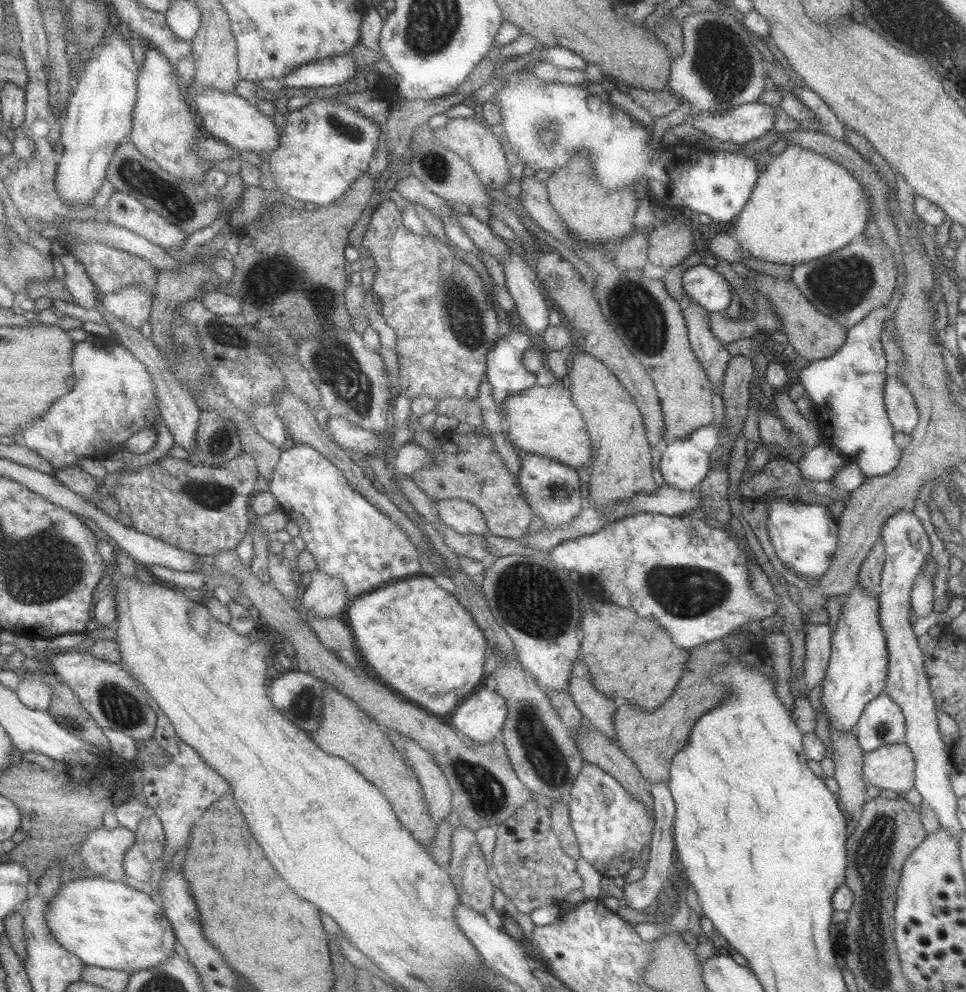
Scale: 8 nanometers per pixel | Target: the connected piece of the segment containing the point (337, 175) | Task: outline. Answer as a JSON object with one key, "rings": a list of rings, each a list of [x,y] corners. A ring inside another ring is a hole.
{"rings":[[[316,97],[309,105],[288,114],[284,133],[281,138],[281,146],[280,148],[274,150],[272,157],[272,166],[275,172],[276,180],[281,184],[282,190],[291,195],[294,200],[302,200],[302,202],[308,204],[311,207],[330,205],[350,192],[357,180],[362,175],[365,175],[368,170],[370,170],[370,164],[374,162],[374,158],[376,158],[376,152],[378,152],[378,148],[380,148],[380,144],[382,144],[382,130],[384,127],[385,126],[382,128],[379,122],[371,119],[368,115],[365,115],[363,112],[352,108],[346,103],[337,101],[334,97]]]}

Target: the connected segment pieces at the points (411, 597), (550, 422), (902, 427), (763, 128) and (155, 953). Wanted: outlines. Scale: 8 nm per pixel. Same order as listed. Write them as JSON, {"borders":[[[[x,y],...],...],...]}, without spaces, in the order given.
{"borders":[[[[418,574],[367,592],[353,601],[349,608],[357,643],[368,662],[386,678],[388,684],[434,714],[454,714],[466,699],[485,686],[488,677],[486,660],[492,651],[492,642],[478,624],[475,614],[459,597],[455,592],[438,586],[434,577]]],[[[558,381],[550,386],[532,387],[510,395],[505,420],[512,425],[508,434],[518,451],[544,455],[580,468],[589,466],[593,460],[588,424],[582,420],[584,414],[580,412],[577,401],[573,399],[573,391]]],[[[898,375],[887,376],[884,385],[884,402],[895,432],[912,434],[920,419],[919,410],[916,408],[913,392],[910,392]]],[[[754,101],[734,107],[725,113],[704,111],[701,115],[690,118],[694,128],[704,132],[707,138],[745,144],[773,129],[774,113],[774,105]]],[[[104,877],[70,880],[47,906],[47,921],[53,935],[85,960],[89,966],[136,972],[161,967],[175,953],[177,937],[173,921],[142,890],[124,881]]]]}

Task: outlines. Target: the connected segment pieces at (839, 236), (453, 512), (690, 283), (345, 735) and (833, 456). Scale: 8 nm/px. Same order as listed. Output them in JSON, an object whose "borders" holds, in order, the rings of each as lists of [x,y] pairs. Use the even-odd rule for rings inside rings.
{"borders":[[[[789,144],[760,172],[732,234],[752,256],[794,267],[839,251],[862,236],[869,216],[869,200],[847,168],[808,148]]],[[[458,498],[437,501],[436,508],[439,511],[441,520],[462,534],[486,535],[490,533],[491,527],[485,512],[469,500]]],[[[702,263],[684,272],[682,288],[692,301],[708,310],[708,313],[724,313],[733,298],[731,285],[715,268]]],[[[329,684],[325,696],[325,719],[320,730],[312,732],[312,735],[320,748],[333,756],[346,758],[378,786],[393,802],[395,812],[402,823],[430,850],[439,834],[439,826],[430,814],[431,806],[426,800],[424,786],[404,754],[398,751],[398,746],[381,728],[378,720],[340,688]]],[[[829,442],[808,448],[799,459],[801,475],[808,480],[832,480],[837,470],[848,463],[843,452]]]]}

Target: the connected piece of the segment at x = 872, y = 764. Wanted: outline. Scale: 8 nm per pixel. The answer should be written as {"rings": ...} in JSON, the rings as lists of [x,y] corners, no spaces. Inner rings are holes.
{"rings":[[[906,743],[884,745],[864,755],[864,781],[870,786],[891,790],[901,797],[915,787],[913,753]]]}

